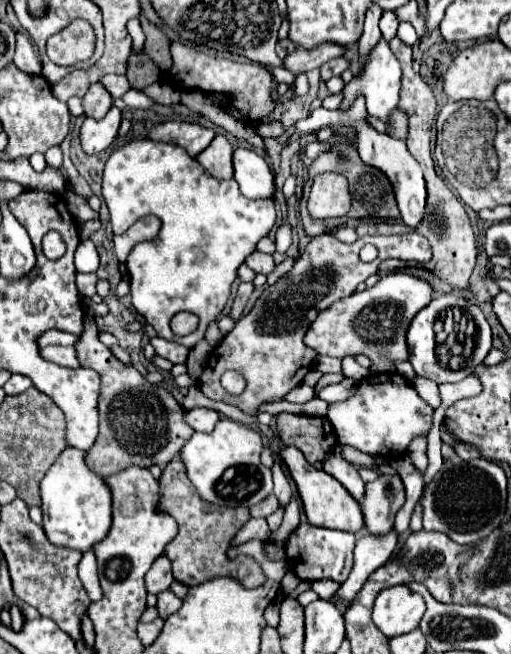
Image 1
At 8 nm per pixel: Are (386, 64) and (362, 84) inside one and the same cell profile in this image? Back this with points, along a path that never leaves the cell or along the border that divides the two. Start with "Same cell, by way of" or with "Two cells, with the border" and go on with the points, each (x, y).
Same cell, by way of (374, 74)

